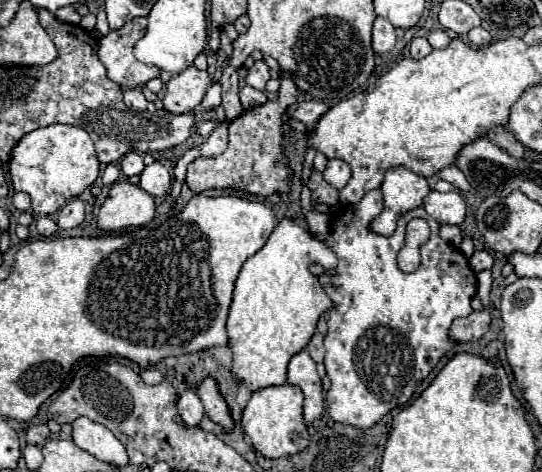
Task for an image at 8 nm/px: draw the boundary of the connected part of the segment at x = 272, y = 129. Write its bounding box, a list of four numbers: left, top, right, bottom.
[186,102,290,196]

